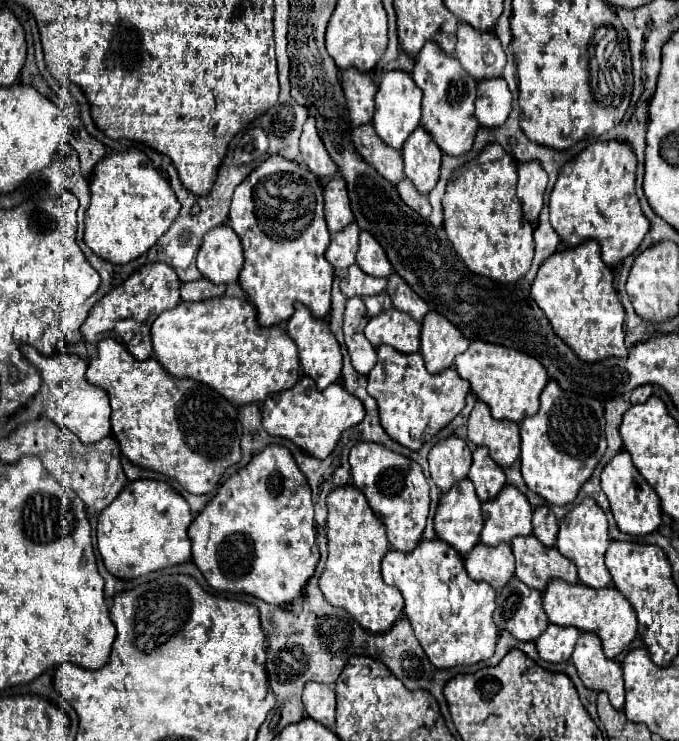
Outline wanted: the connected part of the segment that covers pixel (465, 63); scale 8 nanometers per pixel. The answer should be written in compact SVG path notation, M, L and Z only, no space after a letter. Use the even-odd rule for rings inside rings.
M459 24L455 58L475 80L499 78L505 68L505 52L497 36L479 32L471 24Z

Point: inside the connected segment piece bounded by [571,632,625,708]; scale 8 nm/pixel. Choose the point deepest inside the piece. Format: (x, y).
(597, 672)

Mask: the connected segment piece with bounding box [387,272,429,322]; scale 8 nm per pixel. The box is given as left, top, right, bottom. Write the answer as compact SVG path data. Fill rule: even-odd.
M391 274L389 276L389 284L387 284L387 294L391 296L391 302L395 308L399 308L401 312L411 314L417 322L421 322L425 318L425 314L429 312L427 302L423 302L411 288L409 284L399 276L399 274Z

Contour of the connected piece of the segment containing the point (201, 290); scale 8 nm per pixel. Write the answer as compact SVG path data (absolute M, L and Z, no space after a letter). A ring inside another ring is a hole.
M207 278L185 282L185 284L181 284L181 300L185 300L185 302L199 302L199 300L223 296L225 288L227 288L225 284L213 284Z

